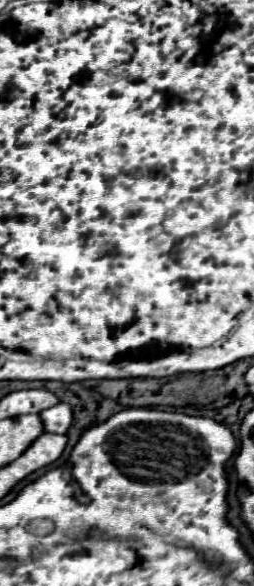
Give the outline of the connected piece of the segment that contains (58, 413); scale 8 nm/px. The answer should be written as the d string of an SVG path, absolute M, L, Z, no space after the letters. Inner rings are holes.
M58 403L58 405L42 411L40 419L44 423L44 431L46 433L66 433L68 427L70 427L70 423L72 423L70 405Z

